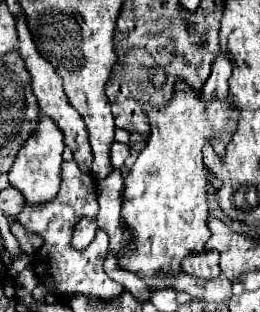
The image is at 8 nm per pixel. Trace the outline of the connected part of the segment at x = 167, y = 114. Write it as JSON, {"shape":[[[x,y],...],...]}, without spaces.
{"shape":[[[178,82],[170,104],[166,104],[160,110],[146,106],[146,114],[150,118],[152,132],[146,148],[140,152],[138,160],[130,168],[128,178],[124,180],[126,194],[122,204],[122,228],[130,234],[130,240],[118,252],[118,268],[130,270],[142,280],[146,280],[148,282],[146,286],[150,290],[160,290],[160,288],[170,288],[160,278],[160,272],[168,276],[178,274],[182,260],[188,254],[202,252],[206,240],[210,238],[210,230],[206,226],[206,218],[208,218],[206,186],[208,186],[210,172],[202,162],[202,146],[206,142],[212,142],[214,150],[218,154],[224,154],[224,148],[230,142],[230,136],[236,128],[238,110],[234,110],[234,106],[226,108],[222,102],[210,102],[210,106],[206,106],[206,102],[200,100],[200,94],[194,94],[184,82]]]}

